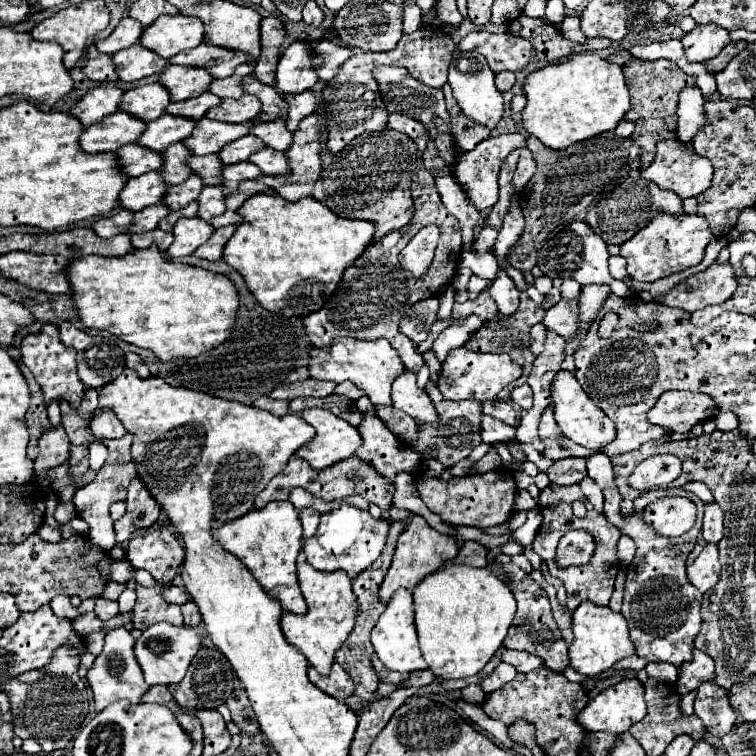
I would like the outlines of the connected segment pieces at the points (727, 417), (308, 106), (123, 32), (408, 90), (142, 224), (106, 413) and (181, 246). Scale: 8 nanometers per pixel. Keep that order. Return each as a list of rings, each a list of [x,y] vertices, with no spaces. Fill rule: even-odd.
[[[720,411],[720,415],[714,419],[718,431],[734,431],[738,427],[738,419],[730,411]]]
[[[306,91],[306,93],[298,93],[298,95],[284,95],[284,101],[288,103],[288,115],[286,115],[286,129],[294,133],[294,129],[298,129],[298,123],[312,115],[316,109],[316,95],[314,91]]]
[[[124,17],[106,39],[98,39],[94,45],[96,45],[96,49],[100,53],[114,55],[116,51],[126,49],[126,47],[132,47],[134,43],[138,43],[142,31],[144,29],[142,29],[140,21],[134,21],[132,17]]]
[[[376,67],[376,69],[372,69],[372,75],[378,83],[378,89],[380,89],[380,95],[382,95],[382,101],[386,105],[388,113],[402,113],[402,115],[408,115],[408,117],[420,121],[422,125],[426,125],[430,139],[434,139],[434,115],[444,117],[444,121],[450,121],[446,107],[444,107],[442,89],[422,85],[420,81],[410,77],[404,67]]]
[[[162,203],[158,205],[152,205],[152,207],[146,207],[138,213],[134,213],[132,217],[132,225],[128,229],[128,233],[146,233],[146,231],[152,231],[158,227],[158,221],[162,217],[166,217],[166,213],[170,213],[170,209]]]
[[[102,409],[100,413],[96,413],[90,427],[98,439],[120,439],[126,433],[122,423],[110,409]]]
[[[200,217],[180,219],[172,229],[174,243],[166,251],[168,259],[178,259],[178,257],[192,255],[204,241],[210,239],[212,233],[214,233],[214,229],[206,221],[202,221]]]

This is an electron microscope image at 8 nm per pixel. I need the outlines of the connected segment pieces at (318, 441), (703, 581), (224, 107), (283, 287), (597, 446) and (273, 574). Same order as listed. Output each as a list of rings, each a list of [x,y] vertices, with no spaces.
[[[306,409],[302,411],[302,417],[316,429],[316,435],[296,451],[296,457],[302,457],[314,469],[326,469],[336,461],[348,459],[354,455],[358,445],[362,445],[358,429],[328,409]]]
[[[704,545],[700,557],[688,567],[688,581],[702,593],[712,589],[720,577],[720,561],[718,561],[718,547]]]
[[[242,95],[240,99],[222,99],[214,109],[208,109],[204,117],[224,123],[248,123],[258,113],[258,99],[254,95]]]
[[[258,193],[252,195],[242,209],[238,209],[238,213],[244,217],[244,221],[236,227],[234,235],[226,243],[222,259],[244,277],[248,289],[266,311],[282,315],[288,313],[288,317],[304,317],[318,311],[338,287],[344,269],[352,265],[360,253],[364,253],[374,235],[374,225],[370,225],[370,221],[338,217],[310,195],[300,197],[298,201],[286,201],[280,195]]]
[[[560,371],[556,373],[554,377],[554,383],[552,383],[552,399],[554,399],[554,417],[556,417],[556,423],[562,431],[564,437],[568,437],[570,441],[582,445],[582,447],[588,447],[596,453],[602,453],[608,443],[614,441],[616,437],[616,425],[610,417],[606,417],[606,413],[602,413],[594,401],[590,401],[590,397],[586,397],[584,389],[578,385],[576,377],[570,373],[570,371]]]
[[[276,501],[266,505],[260,511],[250,511],[246,517],[240,517],[238,521],[230,521],[230,525],[220,525],[218,533],[214,533],[214,539],[232,555],[236,555],[248,571],[254,575],[254,579],[260,583],[260,587],[274,599],[280,601],[282,609],[288,613],[306,613],[306,601],[302,597],[302,591],[298,587],[296,577],[296,557],[302,549],[302,525],[300,517],[290,501]]]

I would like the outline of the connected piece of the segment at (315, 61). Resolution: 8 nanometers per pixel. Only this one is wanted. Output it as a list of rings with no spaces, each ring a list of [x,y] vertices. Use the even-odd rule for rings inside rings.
[[[318,41],[312,51],[312,67],[318,75],[320,83],[326,83],[334,77],[334,73],[340,69],[340,65],[352,55],[350,49],[338,47],[332,41]]]

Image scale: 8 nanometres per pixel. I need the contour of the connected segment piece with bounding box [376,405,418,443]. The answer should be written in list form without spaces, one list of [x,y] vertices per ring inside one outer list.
[[[376,405],[376,413],[384,419],[384,425],[388,425],[388,429],[404,443],[410,443],[418,437],[416,421],[410,415],[394,409],[392,405]]]

